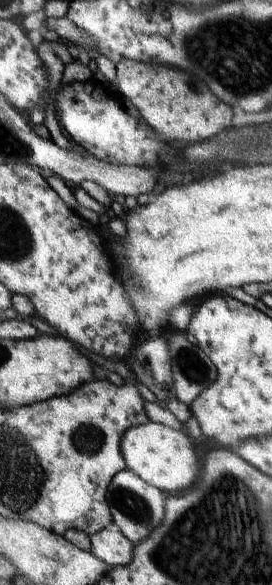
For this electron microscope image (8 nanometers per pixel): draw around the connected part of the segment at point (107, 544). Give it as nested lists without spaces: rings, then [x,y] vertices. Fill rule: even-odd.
[[[109,527],[105,530],[90,534],[90,552],[106,562],[109,568],[116,566],[126,566],[132,562],[132,545],[119,530],[115,527]]]

